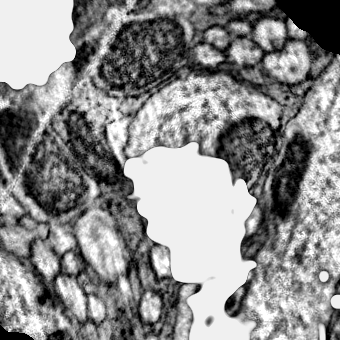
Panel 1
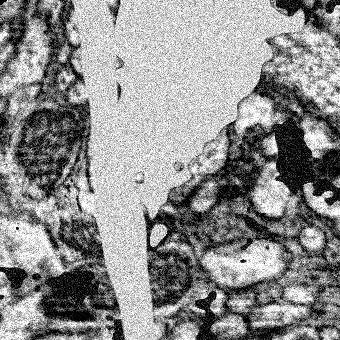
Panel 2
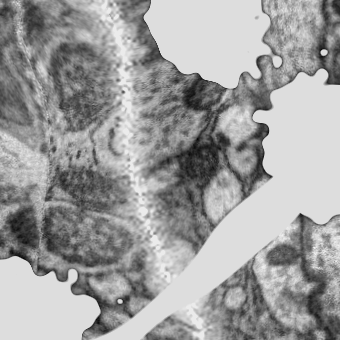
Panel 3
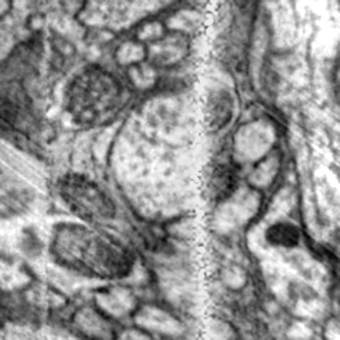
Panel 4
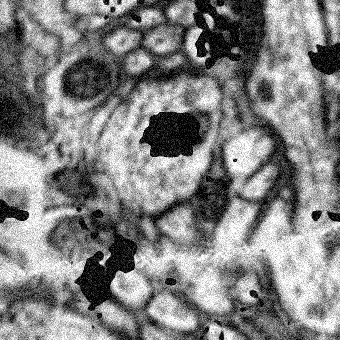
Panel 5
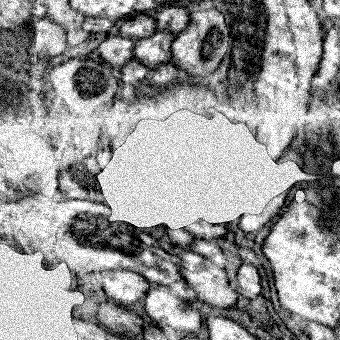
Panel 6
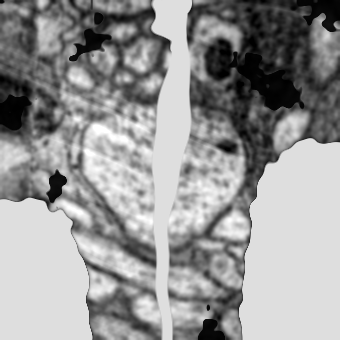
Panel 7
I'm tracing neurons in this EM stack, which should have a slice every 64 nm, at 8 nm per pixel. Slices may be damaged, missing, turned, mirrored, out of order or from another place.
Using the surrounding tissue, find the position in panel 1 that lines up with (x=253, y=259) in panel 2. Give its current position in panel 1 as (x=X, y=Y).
(x=113, y=257)

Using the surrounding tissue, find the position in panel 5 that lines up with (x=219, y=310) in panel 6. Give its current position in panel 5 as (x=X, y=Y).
(x=219, y=314)

